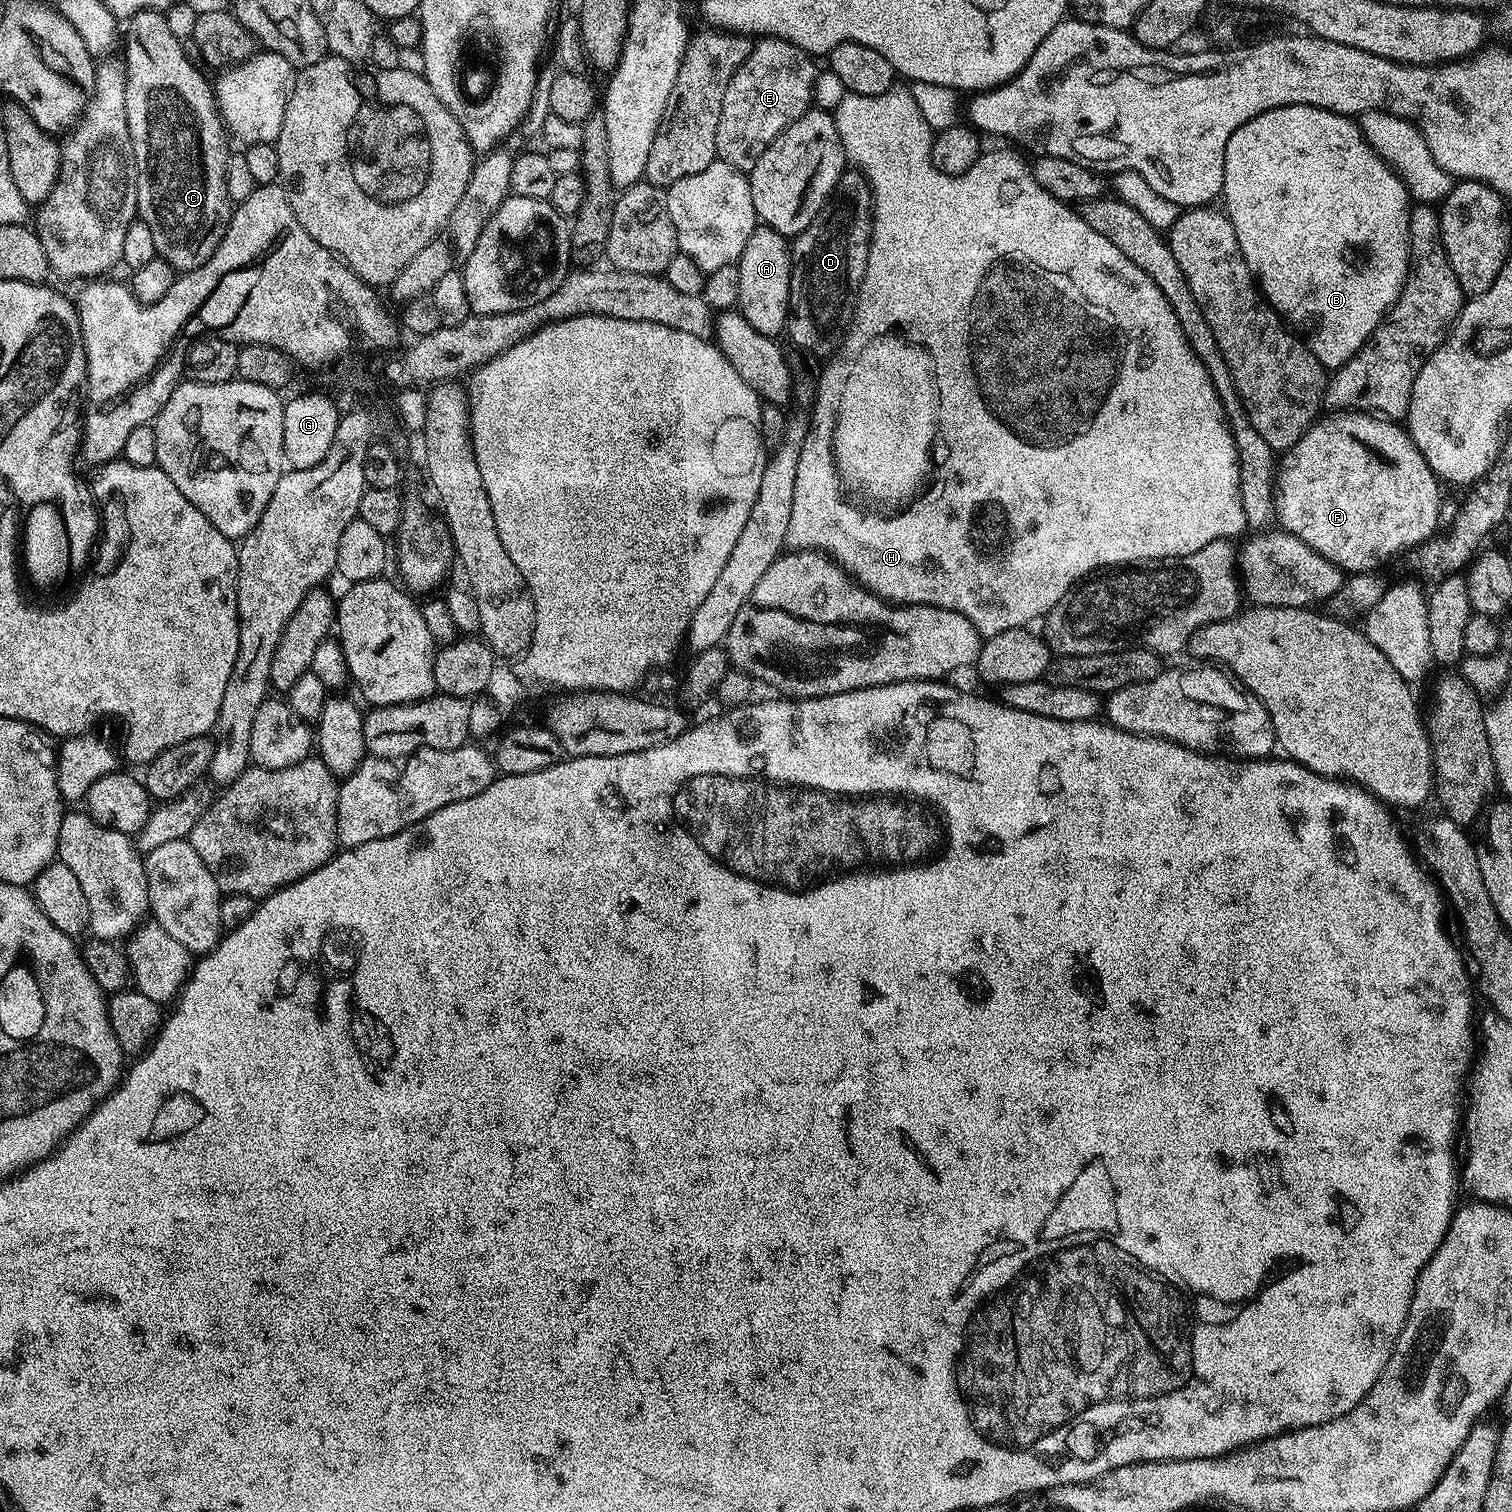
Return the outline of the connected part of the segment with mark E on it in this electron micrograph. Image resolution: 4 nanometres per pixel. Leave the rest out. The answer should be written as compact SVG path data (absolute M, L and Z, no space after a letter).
M775 38L757 39L746 62L738 66L734 78L730 78L730 86L726 86L726 98L722 98L722 114L718 118L717 157L740 172L751 172L758 158L762 158L764 151L772 145L774 138L778 138L778 134L783 128L790 126L790 122L802 118L802 114L813 103L812 87L816 84L818 75L816 64L813 57L790 42Z

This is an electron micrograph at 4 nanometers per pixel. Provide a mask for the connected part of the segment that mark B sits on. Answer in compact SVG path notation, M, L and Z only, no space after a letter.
M1305 104L1271 108L1268 112L1258 114L1250 122L1238 126L1238 130L1230 134L1230 142L1226 142L1223 200L1228 221L1234 226L1234 234L1238 234L1238 246L1242 250L1242 258L1248 269L1252 271L1252 275L1256 277L1256 283L1260 291L1264 293L1265 300L1280 313L1289 325L1299 329L1304 343L1308 345L1314 358L1318 358L1318 362L1323 364L1325 369L1338 369L1347 360L1354 358L1354 354L1358 354L1360 347L1376 333L1378 325L1384 323L1388 313L1399 300L1410 267L1408 187L1400 179L1396 169L1368 145L1368 139L1361 132L1359 123L1353 117Z

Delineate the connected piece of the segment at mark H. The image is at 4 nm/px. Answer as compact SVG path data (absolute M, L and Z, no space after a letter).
M894 86L894 87L893 87L893 88L892 88L892 89L891 89L891 90L889 90L889 91L888 91L888 92L887 92L887 93L886 93L886 94L878 94L878 95L877 95L877 96L863 96L863 95L862 95L862 94L854 94L854 93L853 93L853 92L848 92L848 93L847 93L847 94L845 94L845 96L844 96L844 97L843 97L843 98L842 98L842 102L838 102L838 106L837 106L837 107L836 107L836 108L835 108L835 109L834 109L834 115L835 115L835 118L836 118L836 125L837 125L837 126L838 126L838 138L839 138L839 139L840 139L840 141L841 141L841 142L842 142L842 143L844 143L844 154L845 154L845 157L847 157L847 159L848 159L848 160L849 160L849 161L851 161L851 163L852 163L852 160L853 160L853 162L854 162L854 163L856 163L856 164L853 164L853 165L855 165L855 167L856 167L856 168L857 168L857 169L859 169L859 171L861 171L861 172L863 172L863 173L865 173L865 174L866 174L866 175L867 175L867 178L868 178L868 184L869 184L869 186L870 186L870 187L872 187L872 241L871 241L871 242L870 242L870 250L869 250L869 251L868 251L868 261L867 261L867 262L866 262L866 270L865 270L865 271L864 271L864 277L863 277L863 278L862 278L862 282L861 282L861 283L860 283L860 292L859 292L859 293L858 293L858 294L857 294L857 295L856 295L856 306L855 306L855 309L854 309L854 315L853 315L853 317L852 317L852 322L851 322L851 325L850 325L850 327L849 327L849 329L848 329L848 331L847 331L847 333L846 333L846 335L845 335L845 337L844 337L844 339L843 339L843 341L842 341L842 343L841 343L841 344L840 344L840 345L839 345L839 348L838 348L838 351L837 351L837 352L836 352L836 353L835 353L835 355L833 355L833 356L832 356L832 357L831 357L831 359L829 359L829 360L828 360L828 361L827 361L827 363L825 363L825 364L828 364L828 363L829 363L829 364L828 364L828 365L826 365L826 366L825 366L825 368L824 368L824 373L822 373L822 374L821 374L821 376L820 376L820 385L818 385L818 386L817 386L817 388L816 388L816 405L814 405L814 406L813 406L813 408L812 408L812 412L811 412L811 411L810 411L810 427L809 427L809 429L808 429L808 437L807 437L807 438L805 438L805 439L804 439L804 445L803 445L803 446L802 446L802 454L801 454L801 455L800 455L800 457L799 457L799 458L798 458L798 474L797 474L797 475L796 475L796 481L795 481L795 482L794 482L794 492L795 492L795 494L794 494L794 508L795 508L795 510L794 510L794 512L793 512L793 513L792 513L792 521L791 521L791 522L790 522L790 530L789 530L789 531L788 531L788 542L787 542L787 547L788 547L788 548L789 548L789 549L792 549L792 550L819 550L819 551L821 551L821 552L823 552L823 553L825 553L825 554L827 554L827 555L829 555L829 556L831 556L831 557L832 557L832 559L833 559L833 560L835 560L835 561L836 561L836 563L837 563L837 564L839 564L839 565L840 565L840 567L841 567L841 568L843 568L843 569L844 569L844 571L845 571L845 572L847 572L847 573L848 573L848 575L849 575L849 576L851 576L851 577L852 577L852 579L853 579L853 580L855 580L855 581L856 581L856 583L857 583L857 584L861 584L861 585L862 585L862 587L863 587L863 588L867 588L867 589L868 589L868 591L870 591L870 592L872 592L872 593L874 593L874 594L875 594L875 596L880 596L880 597L882 597L882 599L883 599L883 600L887 600L887 601L889 601L889 602L891 602L891 603L894 603L894 604L929 604L929 605L930 605L930 606L938 606L938 607L939 607L939 608L945 608L945 609L946 609L946 610L954 610L954 611L955 611L955 612L961 612L961 613L962 613L962 614L963 614L963 615L964 615L964 616L965 616L965 617L966 617L966 618L970 618L970 622L971 622L971 623L972 623L972 625L974 625L974 626L975 626L975 627L976 627L976 628L977 628L977 630L979 630L979 632L980 632L980 634L981 634L981 637L984 637L984 638L987 638L987 637L989 637L989 636L997 636L997 635L998 635L998 634L1002 634L1002 633L1003 633L1003 632L1005 632L1005 631L1006 631L1006 630L1010 630L1010 629L1011 629L1011 628L1022 628L1022 627L1025 627L1025 626L1028 626L1028 625L1031 625L1031 623L1030 623L1030 622L1031 622L1031 620L1036 620L1036 619L1037 619L1037 620L1036 620L1036 621L1039 621L1039 620L1040 620L1040 619L1041 619L1041 618L1043 618L1043 617L1045 617L1045 616L1047 616L1047 615L1048 615L1048 611L1049 611L1049 610L1050 610L1050 609L1052 609L1052 607L1054 607L1054 605L1055 605L1055 604L1056 604L1056 603L1057 603L1057 602L1058 602L1058 601L1060 601L1060 599L1061 599L1061 598L1062 598L1062 594L1066 594L1066 593L1067 593L1067 592L1069 592L1069 590L1071 590L1071 589L1072 589L1072 587L1073 587L1073 586L1075 586L1075 584L1077 584L1077 582L1079 582L1079 581L1081 581L1081 580L1083 580L1083 579L1084 579L1084 577L1085 577L1085 576L1087 576L1087 575L1089 575L1089 574L1092 574L1092 573L1095 573L1095 572L1096 572L1096 571L1097 571L1097 570L1104 570L1104 569L1107 569L1107 568L1108 568L1108 567L1109 567L1109 566L1136 566L1136 565L1139 565L1139 564L1140 564L1140 563L1141 563L1141 562L1164 562L1164 561L1167 561L1167 560L1164 560L1164 559L1166 559L1166 558L1167 558L1167 556L1181 556L1181 558L1187 558L1187 557L1189 557L1189 556L1194 556L1194 555L1196 555L1196 553L1197 553L1197 552L1202 552L1202 551L1205 551L1205 550L1208 550L1208 549L1211 549L1211 548L1212 548L1212 547L1213 547L1213 545L1212 545L1212 543L1214 543L1214 542L1215 542L1215 540L1220 540L1220 541L1219 541L1219 542L1224 542L1224 541L1227 541L1227 540L1228 540L1228 539L1229 539L1229 538L1236 538L1236 537L1232 537L1232 536L1236 536L1236 535L1238 535L1238 534L1239 534L1239 532L1240 532L1240 531L1242 531L1242 530L1243 530L1243 531L1245 531L1245 529L1247 529L1247 528L1248 528L1248 523L1247 523L1247 522L1246 522L1246 516L1245 516L1245 514L1244 514L1244 511L1243 511L1243 510L1242 510L1242 498L1241 498L1241 497L1240 497L1240 463L1239 463L1239 462L1238 462L1238 454L1237 454L1237 453L1236 453L1236 443L1235 443L1235 442L1234 442L1234 438L1233 438L1233 437L1232 437L1232 432L1231 432L1231 431L1230 431L1230 429L1229 429L1229 428L1228 428L1228 421L1227 421L1227 420L1225 420L1225 419L1224 419L1224 407L1223 407L1223 406L1222 406L1222 402L1221 402L1221 401L1220 401L1220 399L1219 399L1219 398L1218 398L1218 394L1217 394L1217 393L1216 393L1216 391L1215 391L1215 390L1214 390L1214 382L1210 382L1210 374L1206 374L1206 366L1202 366L1202 362L1201 362L1201 361L1200 361L1200 359L1199 359L1199 358L1198 358L1198 354L1194 354L1194 350L1192 350L1192 349L1191 349L1191 348L1190 348L1190 342L1186 342L1186 334L1185 334L1185 333L1184 333L1184 331L1183 331L1183 330L1182 330L1182 326L1180 326L1180 325L1179 325L1179 324L1178 324L1178 318L1176 318L1176 317L1175 317L1175 316L1174 316L1174 310L1173 310L1173 309L1172 309L1172 307L1171 307L1171 306L1170 306L1170 302L1168 302L1168 301L1167 301L1167 300L1166 300L1166 298L1165 298L1165 297L1164 297L1164 295L1163 295L1163 294L1162 294L1162 290L1158 290L1158 286L1157 286L1157 285L1156 285L1156 284L1155 284L1155 282L1153 282L1153 281L1152 281L1152 280L1151 280L1151 278L1150 278L1150 277L1149 277L1149 276L1148 276L1148 275L1147 275L1147 274L1145 274L1145 273L1144 273L1144 272L1143 272L1143 271L1142 271L1142 270L1140 270L1140 269L1139 269L1139 268L1138 268L1138 266L1134 266L1134 262L1130 262L1130 258L1126 258L1126 254L1122 254L1122 250L1118 250L1118 246L1114 246L1114 242L1110 242L1110 241L1109 241L1109 240L1107 240L1107 239L1106 239L1106 238L1102 238L1102 234L1098 234L1098 233L1097 233L1097 232L1096 232L1096 231L1095 231L1095 230L1093 230L1093 229L1092 229L1092 228L1091 228L1091 227L1090 227L1090 226L1086 226L1086 222L1085 222L1085 221L1084 221L1084 218L1083 218L1083 216L1081 216L1081 215L1080 215L1080 213L1079 213L1079 211L1077 211L1077 209L1076 209L1076 208L1075 208L1075 207L1072 207L1072 206L1069 206L1069 205L1068 205L1068 204L1067 204L1067 203L1064 203L1064 202L1063 202L1063 201L1061 201L1061 200L1056 200L1056 199L1055 199L1055 198L1054 198L1054 197L1052 197L1052 196L1051 196L1051 195L1050 195L1050 194L1049 194L1049 193L1048 193L1048 192L1047 192L1047 190L1046 190L1046 189L1043 189L1043 188L1042 188L1042 186L1040 186L1040 185L1039 185L1039 184L1038 184L1038 182L1037 182L1037 181L1036 181L1036 180L1034 180L1034 179L1033 179L1033 178L1032 178L1032 176L1031 176L1031 175L1030 175L1030 172L1029 172L1029 169L1028 169L1028 168L1027 168L1027 167L1026 167L1026 166L1025 166L1025 169L1024 169L1024 164L1023 164L1023 162L1022 162L1022 161L1020 161L1020 160L1019 160L1019 158L1018 158L1018 157L1016 157L1016 156L988 156L988 154L981 154L981 155L980 155L980 157L979 157L979 158L978 158L978 159L976 159L976 161L975 161L975 162L974 162L974 166L970 166L970 170L966 170L966 174L962 174L962 175L961 175L961 176L951 176L951 175L950 175L950 174L942 174L942 173L941 173L941 172L940 172L940 171L939 171L939 170L937 170L937 169L936 169L936 167L935 167L935 166L933 166L933 164L932 164L932 138L933 138L933 133L932 133L932 132L931 132L931 131L929 131L929 132L928 132L928 128L929 128L929 125L928 125L928 124L927 124L927 123L926 123L926 121L925 121L925 120L924 120L924 118L923 118L923 116L916 116L916 109L917 109L917 108L912 108L912 104L908 104L908 97L909 97L909 96L910 96L910 95L911 95L911 94L912 94L912 93L911 93L911 91L909 91L909 89L908 89L908 88L907 88L907 87L904 87L904 88L900 88L900 87L901 87L901 86Z

